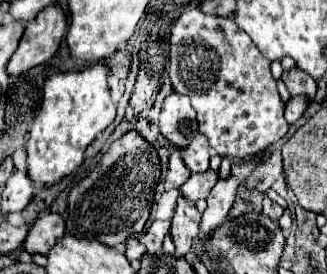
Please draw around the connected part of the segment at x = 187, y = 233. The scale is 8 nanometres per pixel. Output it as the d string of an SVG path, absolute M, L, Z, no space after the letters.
M180 197L170 227L170 237L176 245L174 257L188 255L188 251L192 249L192 241L198 237L198 225L200 225L200 211L194 207L192 201Z

